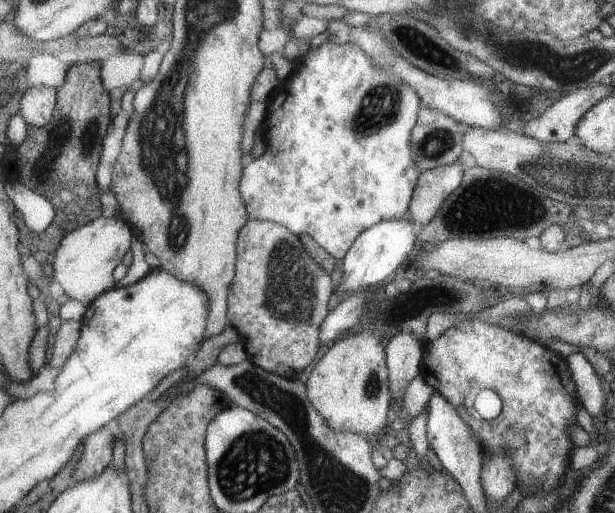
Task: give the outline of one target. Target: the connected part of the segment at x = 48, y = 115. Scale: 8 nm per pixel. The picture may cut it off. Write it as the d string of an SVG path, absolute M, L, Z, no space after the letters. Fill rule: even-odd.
M34 86L22 94L19 101L20 113L27 125L44 127L54 119L57 111L57 89L48 86Z

